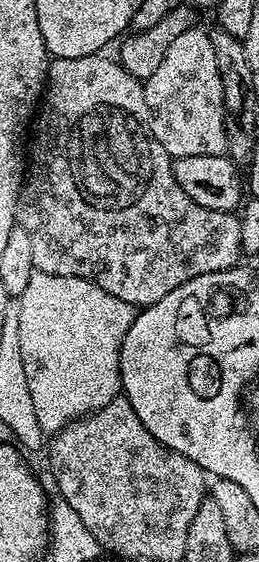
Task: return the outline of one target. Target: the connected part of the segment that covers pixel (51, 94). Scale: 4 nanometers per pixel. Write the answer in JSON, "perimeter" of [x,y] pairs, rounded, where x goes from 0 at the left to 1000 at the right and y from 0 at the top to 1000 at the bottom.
{"perimeter":[[[355,94],[305,105],[243,105],[208,101],[189,110],[181,149],[166,158],[166,178],[135,208],[143,231],[127,237],[127,267],[112,272],[112,310],[93,310],[89,327],[66,354],[62,399],[120,423],[120,461],[139,484],[181,489],[259,489],[317,493],[444,525],[444,532],[475,532],[475,539],[506,539],[517,546],[595,543],[629,525],[676,518],[707,504],[753,496],[768,489],[799,489],[830,482],[896,479],[938,457],[931,427],[923,425],[923,391],[900,379],[815,375],[799,368],[768,368],[691,326],[676,326],[668,286],[653,270],[598,247],[575,192],[560,174],[560,153],[529,139],[502,133],[467,116],[463,107],[405,101],[390,94]]]}

